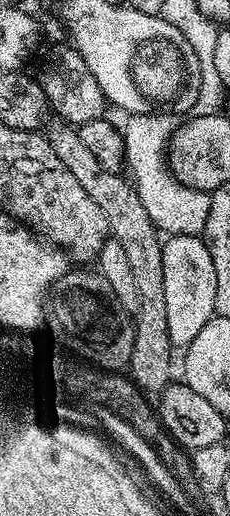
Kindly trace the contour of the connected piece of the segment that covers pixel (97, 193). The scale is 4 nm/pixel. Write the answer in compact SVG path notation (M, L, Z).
M58 126L60 127L54 127L48 131L48 138L56 157L60 157L60 161L64 161L64 165L68 165L68 169L72 169L72 177L76 177L76 181L79 181L80 185L83 186L84 191L91 197L92 201L99 205L109 223L111 236L123 246L127 260L131 263L131 272L135 277L138 297L138 310L134 313L134 343L132 357L128 364L130 377L143 392L150 395L159 394L173 378L172 353L174 353L174 346L171 338L168 337L168 313L165 312L164 296L164 249L158 243L160 237L157 228L151 220L150 211L145 209L144 203L140 201L137 188L128 179L126 181L122 178L125 176L119 172L104 170L100 161L96 161L96 157L85 148L84 141L80 141L78 132L73 126Z

